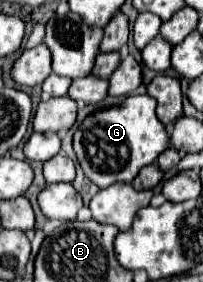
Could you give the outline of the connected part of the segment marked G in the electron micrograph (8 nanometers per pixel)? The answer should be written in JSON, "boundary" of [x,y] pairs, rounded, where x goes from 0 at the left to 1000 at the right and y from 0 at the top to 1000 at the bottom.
{"boundary":[[[635,337],[606,372],[586,379],[537,379],[537,387],[488,387],[458,408],[438,408],[369,465],[360,479],[360,528],[379,543],[379,564],[399,578],[409,613],[498,670],[557,656],[567,642],[596,649],[645,649],[665,635],[665,621],[714,592],[744,585],[803,528],[833,521],[833,472],[813,457],[813,443],[773,422],[764,408],[764,351],[744,351],[744,337]]]}

